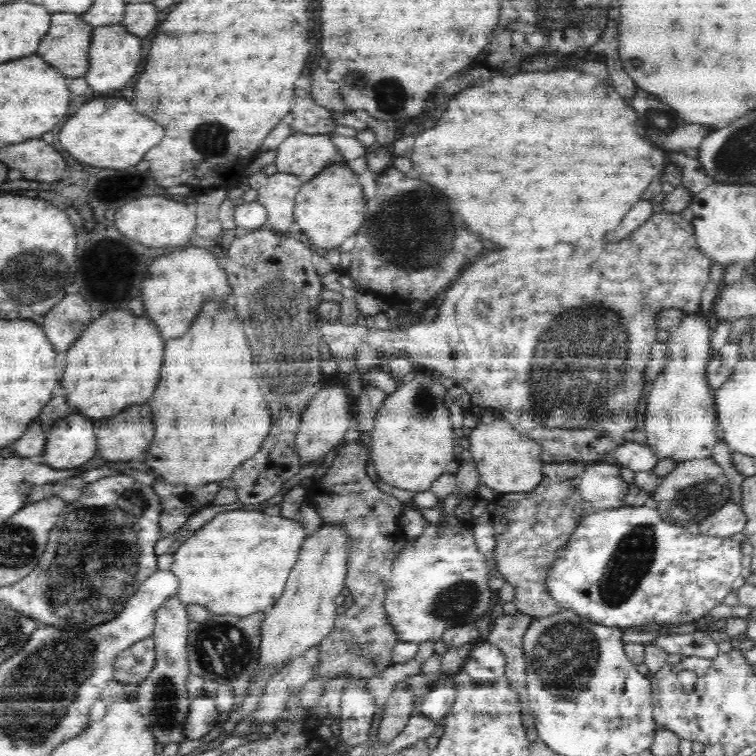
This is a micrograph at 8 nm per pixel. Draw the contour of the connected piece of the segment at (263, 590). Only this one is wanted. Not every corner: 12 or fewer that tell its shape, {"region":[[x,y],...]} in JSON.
{"region":[[222,512],[173,549],[184,605],[245,618],[282,597],[306,536]]}

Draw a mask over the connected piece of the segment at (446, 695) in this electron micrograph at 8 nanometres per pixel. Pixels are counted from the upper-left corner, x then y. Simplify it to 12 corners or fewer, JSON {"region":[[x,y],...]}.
{"region":[[456,683],[433,685],[418,700],[422,716],[438,723],[452,711]]}

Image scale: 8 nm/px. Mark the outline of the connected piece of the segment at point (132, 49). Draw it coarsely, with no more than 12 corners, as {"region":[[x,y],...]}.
{"region":[[123,24],[93,28],[84,78],[96,92],[138,74],[142,39]]}

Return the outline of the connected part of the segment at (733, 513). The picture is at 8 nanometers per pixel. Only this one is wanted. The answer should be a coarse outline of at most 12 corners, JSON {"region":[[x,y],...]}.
{"region":[[731,500],[699,523],[699,533],[731,538],[744,530],[746,513]]}

